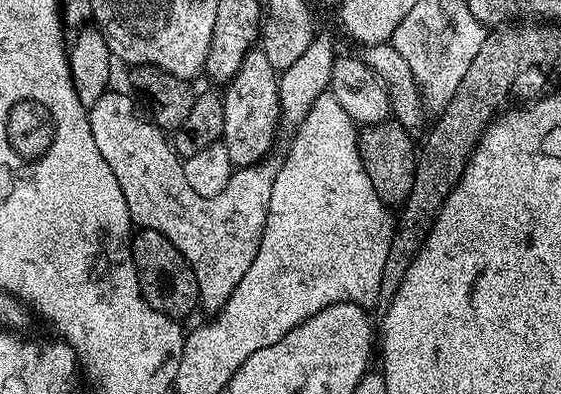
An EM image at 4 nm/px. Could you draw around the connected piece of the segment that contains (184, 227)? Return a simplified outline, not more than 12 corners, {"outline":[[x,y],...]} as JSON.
{"outline":[[128,96],[88,108],[137,229],[158,230],[215,314],[266,226],[280,160],[190,190],[181,157]]}

